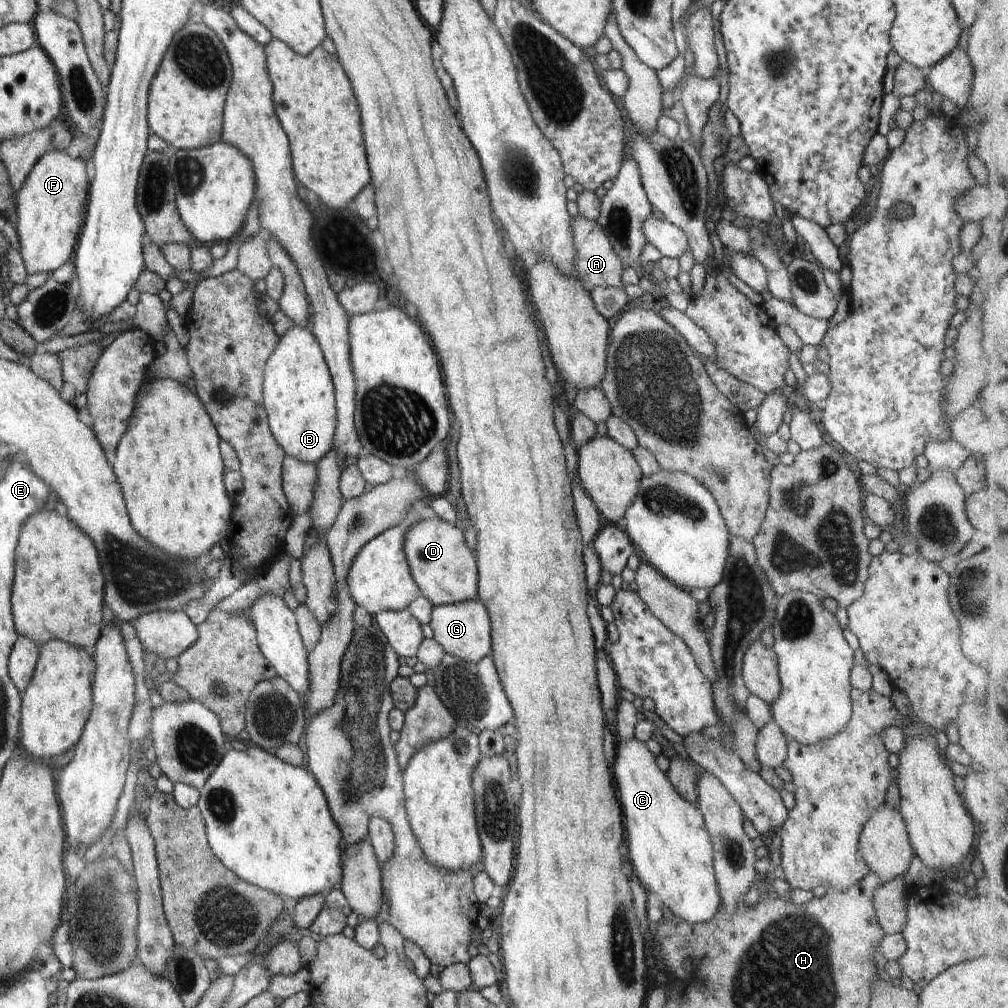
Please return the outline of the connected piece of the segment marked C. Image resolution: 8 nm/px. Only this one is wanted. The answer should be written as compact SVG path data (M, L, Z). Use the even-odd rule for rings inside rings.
M619 740L612 766L618 802L626 816L628 850L640 886L656 894L671 915L688 922L704 924L723 906L714 873L712 840L696 805L680 798L667 776L656 766L656 757L640 740Z

